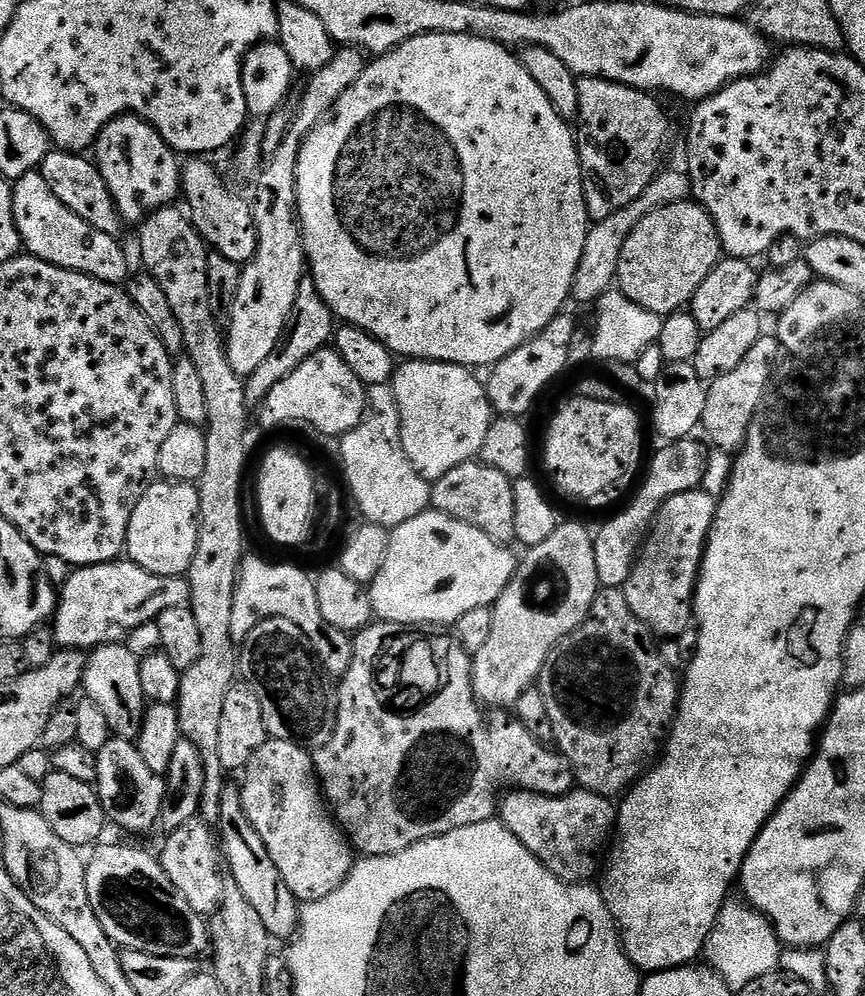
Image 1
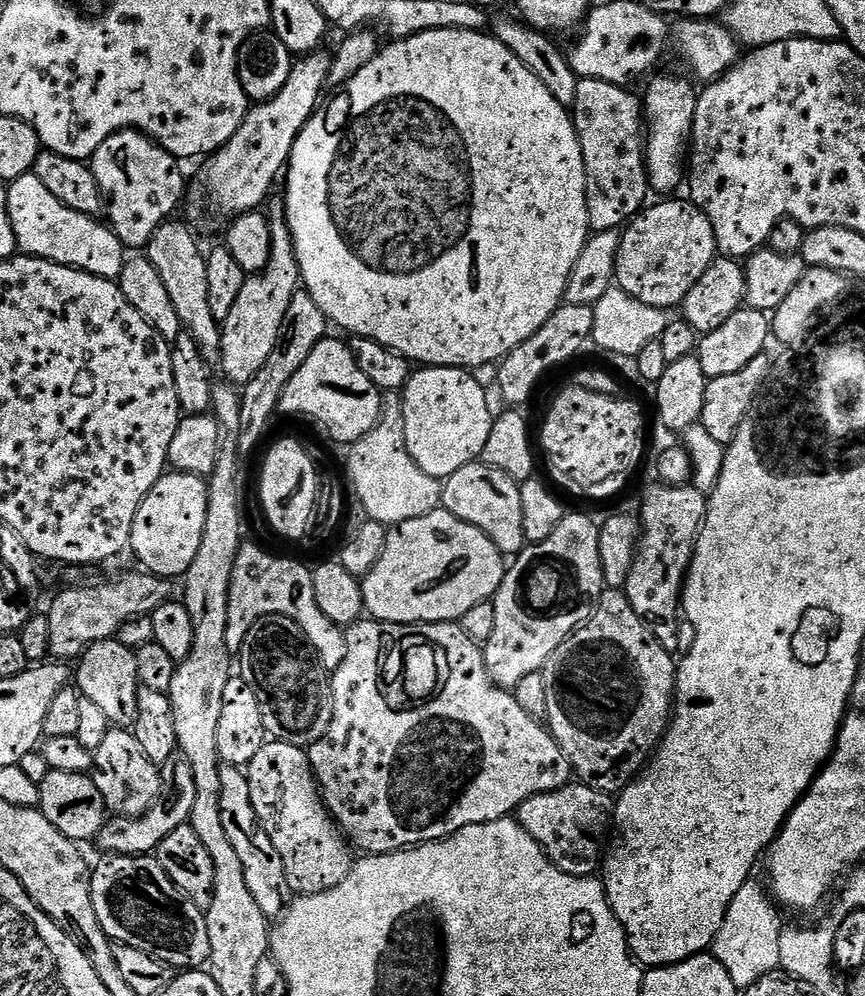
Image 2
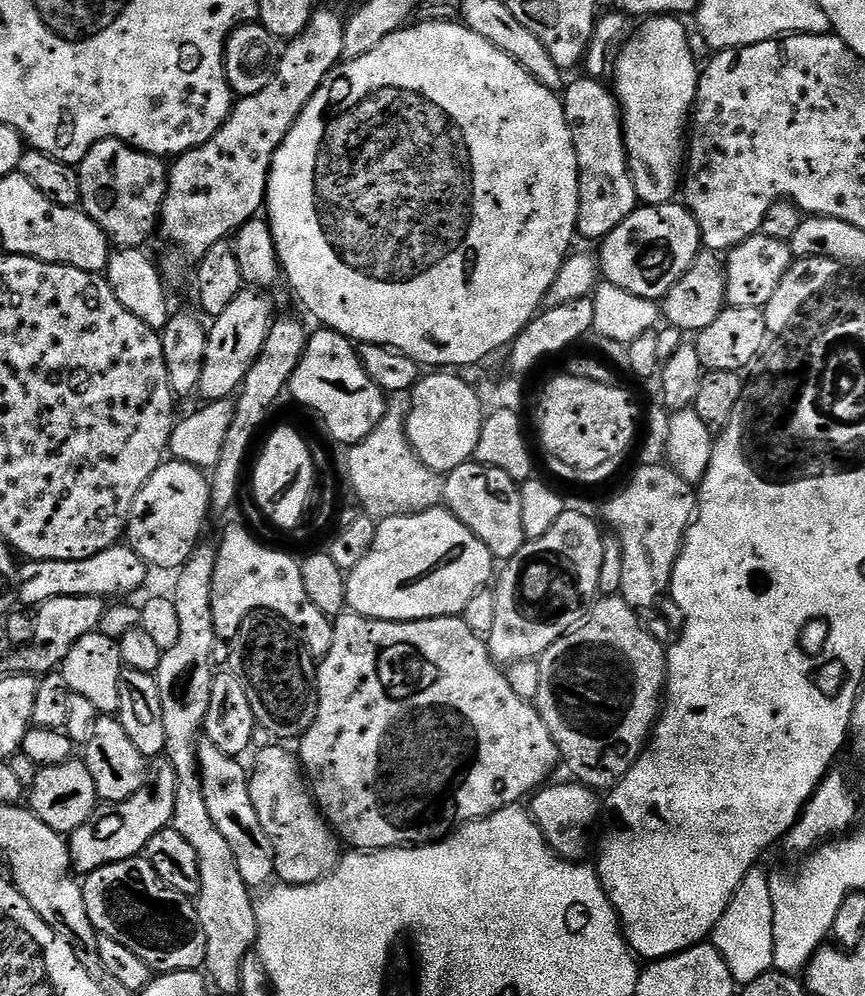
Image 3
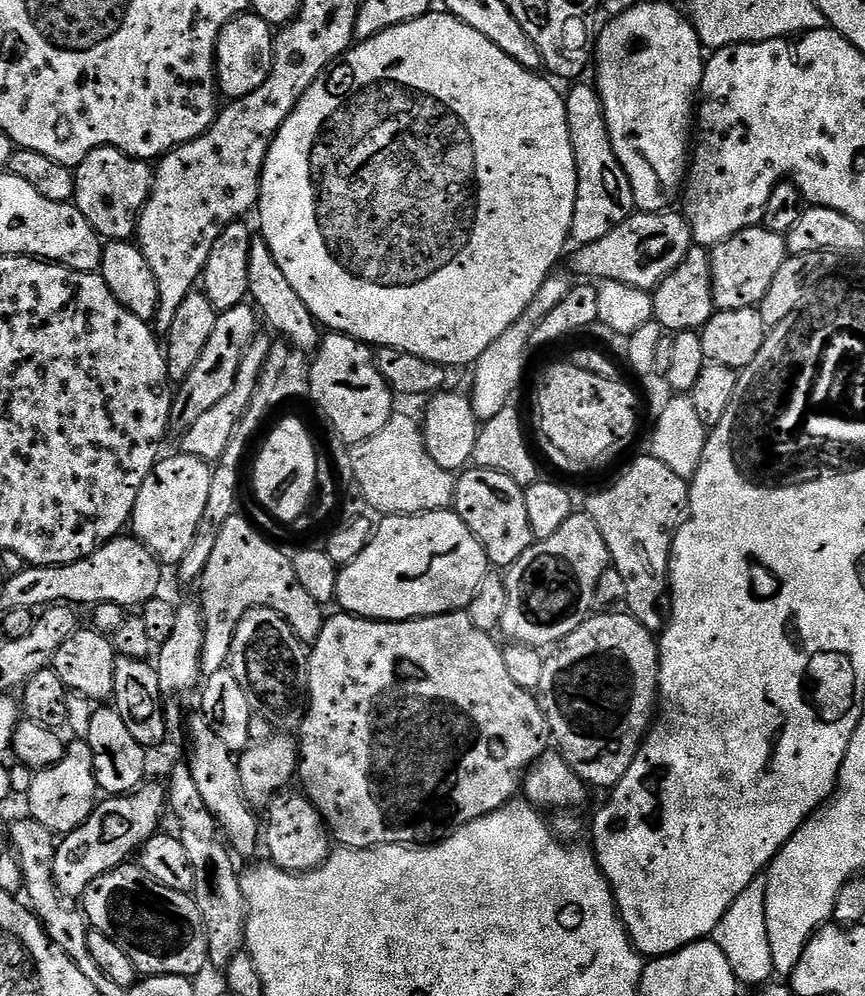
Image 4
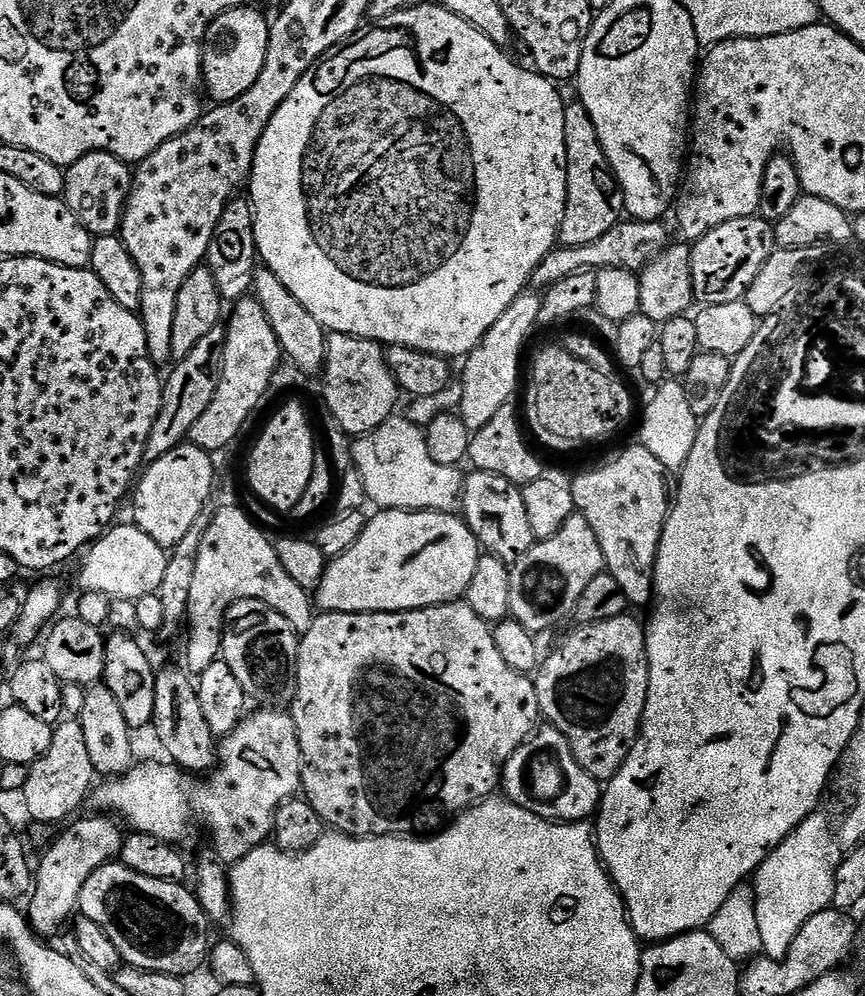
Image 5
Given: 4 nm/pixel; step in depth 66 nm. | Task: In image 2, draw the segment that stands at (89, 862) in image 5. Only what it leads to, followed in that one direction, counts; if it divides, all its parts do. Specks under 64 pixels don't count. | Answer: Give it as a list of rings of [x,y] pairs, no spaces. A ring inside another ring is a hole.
[[[183,758],[173,759],[163,765],[162,787],[156,803],[142,816],[116,816],[105,819],[100,827],[98,843],[101,853],[118,856],[143,856],[155,853],[156,847],[170,834],[170,830],[178,830],[178,826],[189,823],[194,804],[194,774]]]

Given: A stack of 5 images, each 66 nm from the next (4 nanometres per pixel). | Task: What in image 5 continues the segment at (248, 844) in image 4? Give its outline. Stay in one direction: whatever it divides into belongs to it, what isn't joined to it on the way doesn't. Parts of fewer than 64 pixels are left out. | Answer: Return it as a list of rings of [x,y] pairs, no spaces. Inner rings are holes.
[[[168,668],[165,672],[157,671],[156,689],[154,690],[154,718],[151,727],[156,728],[156,736],[160,739],[161,746],[168,751],[167,759],[177,768],[183,768],[189,774],[208,774],[218,764],[218,740],[212,735],[210,725],[202,715],[202,702],[196,693],[196,684],[188,679],[190,679],[189,673],[184,670],[179,672],[176,668]]]

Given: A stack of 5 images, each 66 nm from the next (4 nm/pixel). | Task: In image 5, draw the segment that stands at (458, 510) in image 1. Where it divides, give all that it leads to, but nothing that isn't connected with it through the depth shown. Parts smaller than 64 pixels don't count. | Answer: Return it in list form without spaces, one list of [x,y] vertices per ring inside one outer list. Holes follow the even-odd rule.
[[[469,471],[464,482],[464,495],[460,498],[460,508],[464,523],[480,543],[481,549],[487,555],[496,556],[509,566],[515,564],[518,558],[525,556],[538,543],[534,530],[530,530],[530,517],[526,514],[526,502],[521,485],[511,484],[498,474]]]

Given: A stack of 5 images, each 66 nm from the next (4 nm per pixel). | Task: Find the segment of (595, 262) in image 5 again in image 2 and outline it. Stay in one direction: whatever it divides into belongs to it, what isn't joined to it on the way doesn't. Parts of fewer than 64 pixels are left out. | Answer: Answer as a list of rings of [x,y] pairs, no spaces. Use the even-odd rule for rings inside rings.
[[[676,198],[661,199],[664,200],[661,204],[656,204],[653,208],[645,207],[639,214],[633,216],[623,229],[616,255],[615,283],[618,287],[626,294],[638,298],[638,302],[646,302],[646,306],[665,310],[681,307],[686,294],[718,256],[710,218],[706,218],[706,214],[698,205],[693,204],[691,199],[672,199]]]

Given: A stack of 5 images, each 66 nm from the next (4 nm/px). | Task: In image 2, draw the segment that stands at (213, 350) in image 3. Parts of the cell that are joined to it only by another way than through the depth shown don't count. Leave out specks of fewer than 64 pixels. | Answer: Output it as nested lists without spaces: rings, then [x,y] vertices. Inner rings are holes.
[[[273,199],[267,205],[266,215],[268,223],[272,226],[270,262],[266,262],[262,271],[245,279],[242,294],[238,294],[238,302],[234,302],[234,307],[223,320],[220,330],[222,346],[218,368],[219,371],[224,371],[223,379],[236,386],[248,384],[250,378],[254,378],[254,374],[258,374],[258,370],[266,366],[266,358],[270,358],[278,342],[278,334],[282,330],[282,318],[286,318],[290,298],[294,298],[294,294],[302,284],[294,242],[288,229],[288,221],[284,218],[283,199]]]

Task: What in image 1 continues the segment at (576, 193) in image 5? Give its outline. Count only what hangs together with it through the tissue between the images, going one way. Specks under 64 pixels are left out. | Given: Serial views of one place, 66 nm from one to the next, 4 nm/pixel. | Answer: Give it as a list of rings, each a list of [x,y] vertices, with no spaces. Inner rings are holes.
[[[582,76],[578,79],[580,114],[578,125],[578,147],[580,165],[584,167],[584,193],[588,202],[588,214],[593,221],[610,218],[618,210],[633,204],[643,196],[646,186],[661,171],[664,160],[664,140],[672,136],[672,120],[651,92],[643,92],[613,80],[597,76]]]

